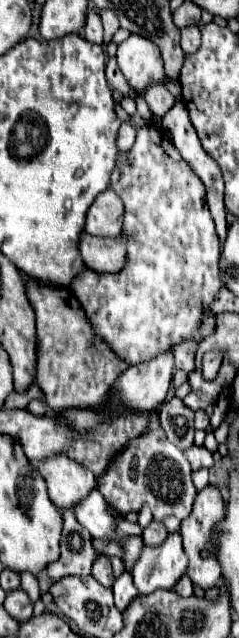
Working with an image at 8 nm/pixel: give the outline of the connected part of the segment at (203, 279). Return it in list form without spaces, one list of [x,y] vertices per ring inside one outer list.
[[[155,125],[137,127],[135,145],[119,155],[111,175],[111,187],[125,205],[123,231],[119,239],[127,247],[125,265],[117,273],[95,273],[83,269],[73,277],[71,291],[79,299],[93,331],[129,365],[141,365],[153,357],[171,351],[185,339],[197,339],[203,319],[213,317],[211,303],[223,287],[219,277],[221,243],[215,233],[213,217],[205,205],[205,187],[201,179],[189,169],[189,163],[177,153],[173,141],[163,135]]]

